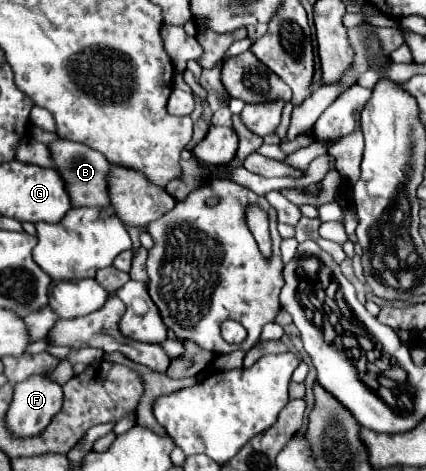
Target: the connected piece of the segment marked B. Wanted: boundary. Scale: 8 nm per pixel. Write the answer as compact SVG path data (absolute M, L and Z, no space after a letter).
M57 138L53 142L47 144L49 152L51 152L51 160L55 164L55 170L59 172L59 176L65 182L65 190L71 198L71 206L97 206L97 208L105 208L111 204L109 198L109 172L111 172L111 164L107 162L107 158L101 156L101 152L87 148L87 144L79 144L67 138Z

